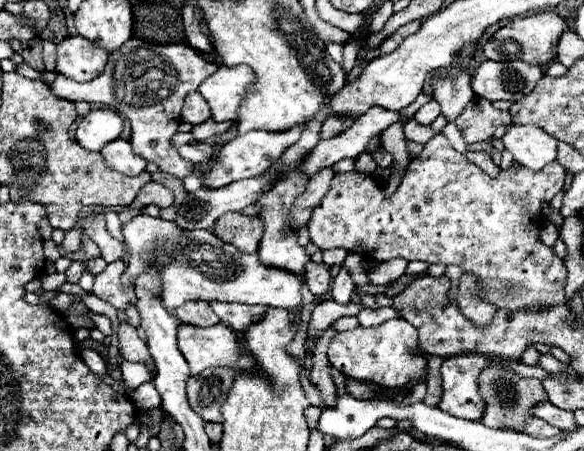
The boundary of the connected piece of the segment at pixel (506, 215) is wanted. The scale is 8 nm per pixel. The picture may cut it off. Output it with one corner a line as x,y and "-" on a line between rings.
435,134
425,144
423,152
409,162
405,178
389,200
383,198
383,186
373,176
355,170
337,174
329,194
319,202
317,210
313,210
313,218
307,222
307,228
311,242
321,250
345,248
347,252
355,252
359,248
369,260
377,262
405,258
429,264
457,264
485,282
485,298
493,302
495,308
541,310
565,300
565,264
539,240
537,224
539,216
543,216
543,204
551,202
551,198
563,190
563,182
565,168
557,160
545,166
545,170
535,172
527,168
507,168
501,170
499,178
491,178
479,166
471,164
465,154
453,150
443,134

